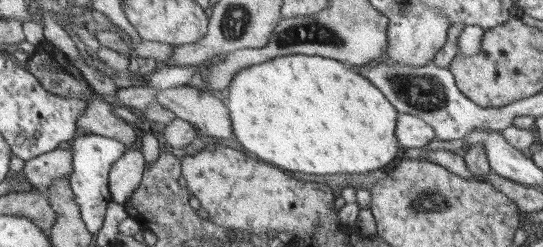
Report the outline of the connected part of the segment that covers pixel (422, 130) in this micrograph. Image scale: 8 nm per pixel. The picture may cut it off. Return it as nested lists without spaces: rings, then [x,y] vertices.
[[[398,114],[396,131],[394,131],[402,148],[422,148],[434,140],[437,134],[432,130],[430,124],[426,124],[420,118]]]

